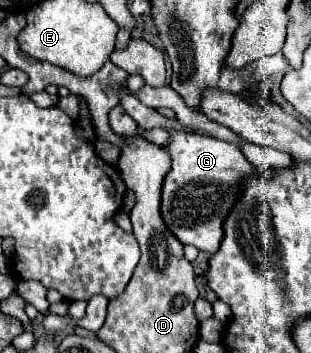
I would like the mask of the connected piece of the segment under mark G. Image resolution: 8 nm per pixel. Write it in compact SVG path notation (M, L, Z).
M170 133L172 143L166 145L172 157L172 169L164 179L162 193L162 217L168 229L184 243L194 245L200 251L216 253L222 241L224 219L232 205L236 205L242 185L248 177L260 175L260 179L272 179L272 169L254 167L242 153L238 143L220 141L210 135L194 133Z

